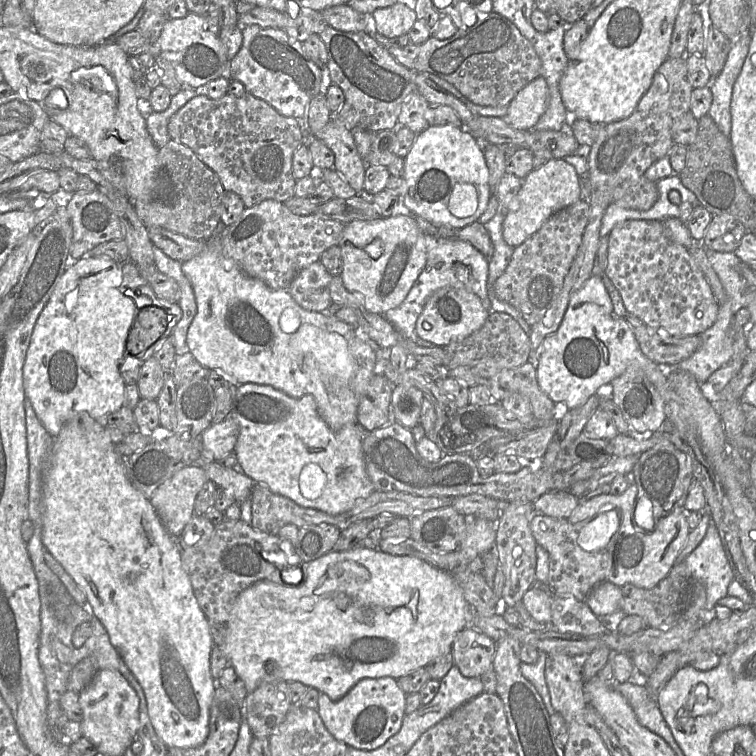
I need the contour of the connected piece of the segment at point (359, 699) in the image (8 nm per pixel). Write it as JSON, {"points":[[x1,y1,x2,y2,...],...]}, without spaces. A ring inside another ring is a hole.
{"points":[[391,677,364,678,338,701,320,692,317,712,338,741,360,750,375,750,399,732,405,716,406,693]]}

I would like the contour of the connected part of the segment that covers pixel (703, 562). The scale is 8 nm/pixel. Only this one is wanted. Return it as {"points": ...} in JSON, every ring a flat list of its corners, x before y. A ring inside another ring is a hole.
{"points":[[711,522,707,532,700,544,685,560,689,579,692,583,701,583,705,586,707,592,706,609,711,615,714,615,716,603,726,597,733,596,742,600,746,605,753,605,755,596,736,578,729,564,725,549,714,522]]}

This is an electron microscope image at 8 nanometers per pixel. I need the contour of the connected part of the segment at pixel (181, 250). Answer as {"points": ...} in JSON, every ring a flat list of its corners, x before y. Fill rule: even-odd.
{"points":[[146,227,149,239,168,257,184,262,192,259,202,252,205,240,189,239,162,227]]}

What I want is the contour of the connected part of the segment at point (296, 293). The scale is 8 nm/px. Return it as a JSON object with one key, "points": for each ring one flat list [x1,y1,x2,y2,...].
{"points":[[320,262,302,269,290,284,288,291,302,308,314,312,327,312,332,304,329,285,332,275]]}

